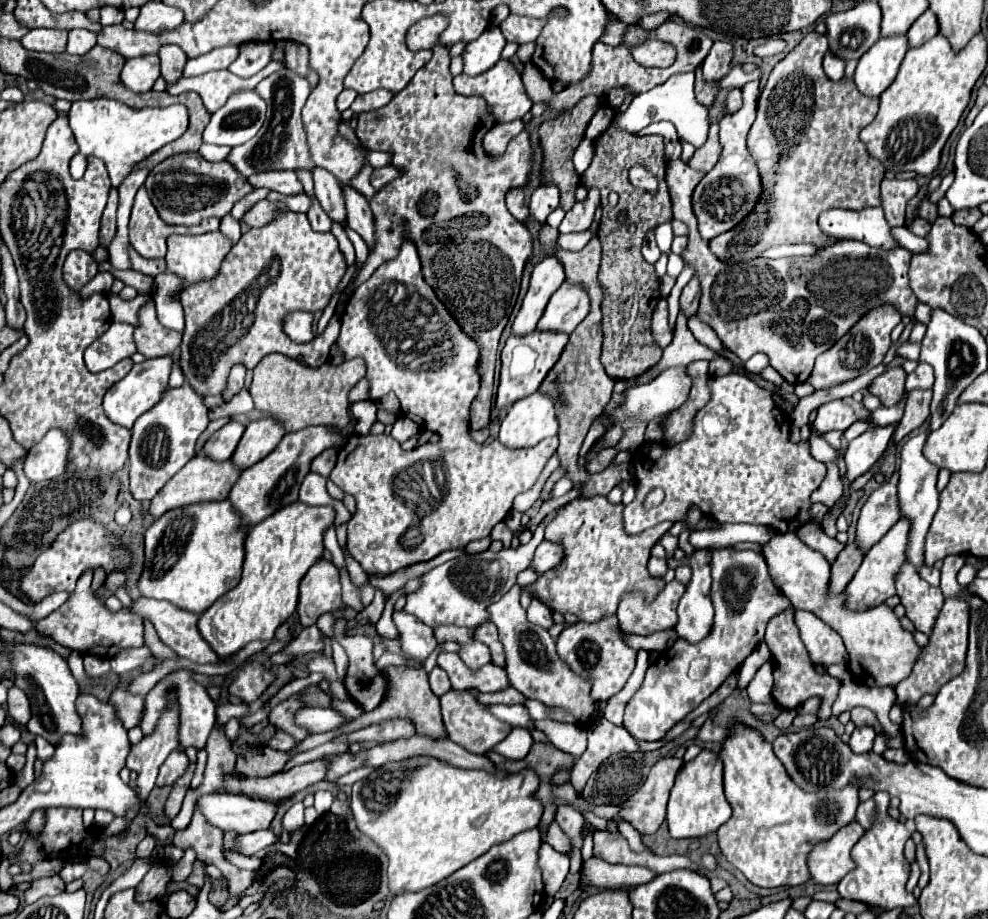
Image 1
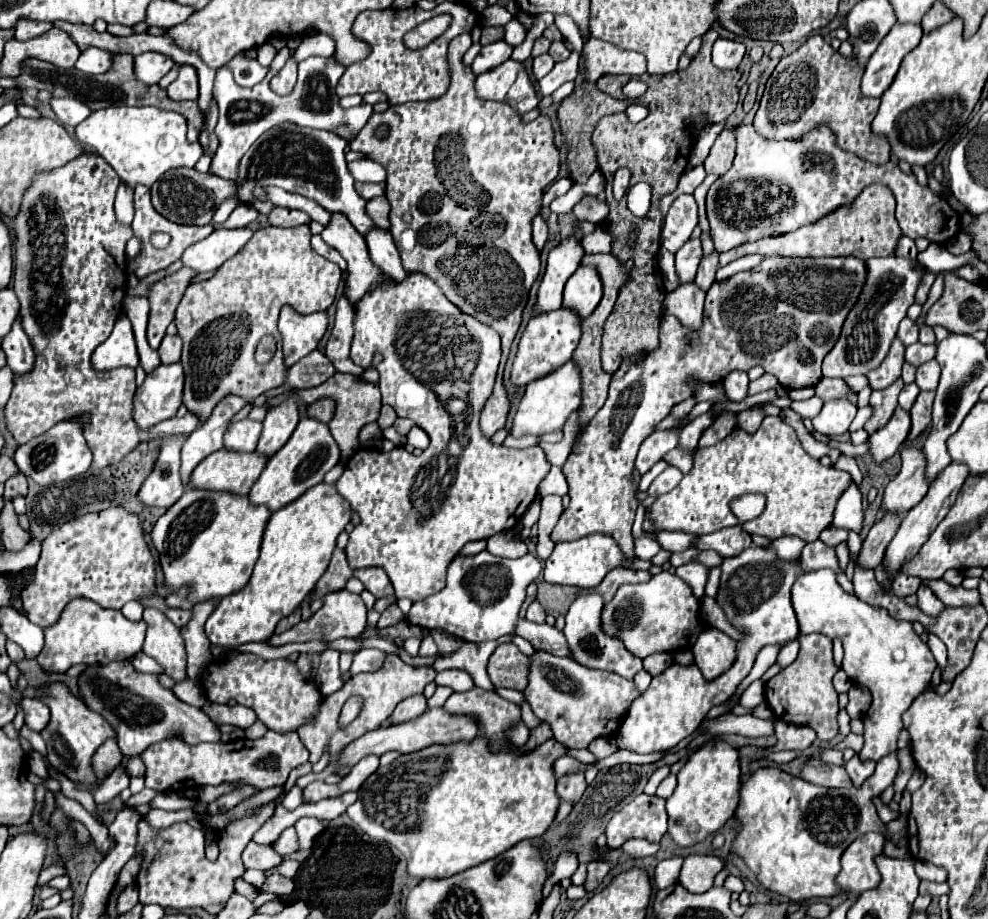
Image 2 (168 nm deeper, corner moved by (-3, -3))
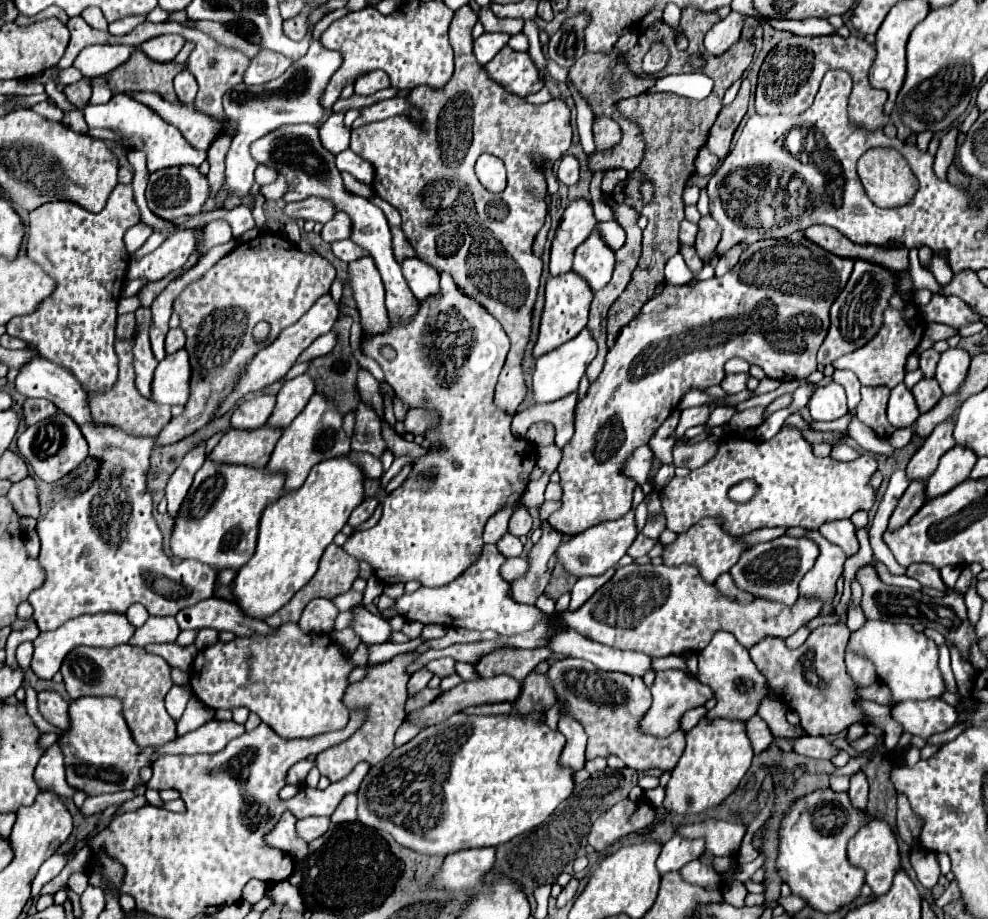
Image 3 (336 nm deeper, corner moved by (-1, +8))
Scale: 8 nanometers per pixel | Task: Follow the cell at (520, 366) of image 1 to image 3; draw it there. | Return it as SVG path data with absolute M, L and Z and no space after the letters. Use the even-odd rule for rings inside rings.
M568 272L568 274L562 274L562 276L552 276L546 282L546 304L544 304L538 342L534 346L536 358L540 358L542 354L562 346L564 342L572 340L574 336L578 336L578 332L588 322L588 310L590 310L592 298L594 298L594 294L592 294L588 282L582 276L576 276L574 272Z

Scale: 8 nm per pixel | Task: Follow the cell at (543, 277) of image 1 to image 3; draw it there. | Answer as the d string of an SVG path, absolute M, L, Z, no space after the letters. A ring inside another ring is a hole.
M588 200L570 202L552 240L552 254L550 254L552 276L566 274L572 270L574 250L590 236L596 224L598 222L594 218L594 210Z

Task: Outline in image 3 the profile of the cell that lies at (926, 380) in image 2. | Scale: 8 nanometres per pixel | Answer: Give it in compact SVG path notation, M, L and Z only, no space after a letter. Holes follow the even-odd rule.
M934 348L920 354L920 370L924 372L926 378L934 378L934 370L936 370L938 360L940 360L940 352L936 352Z

